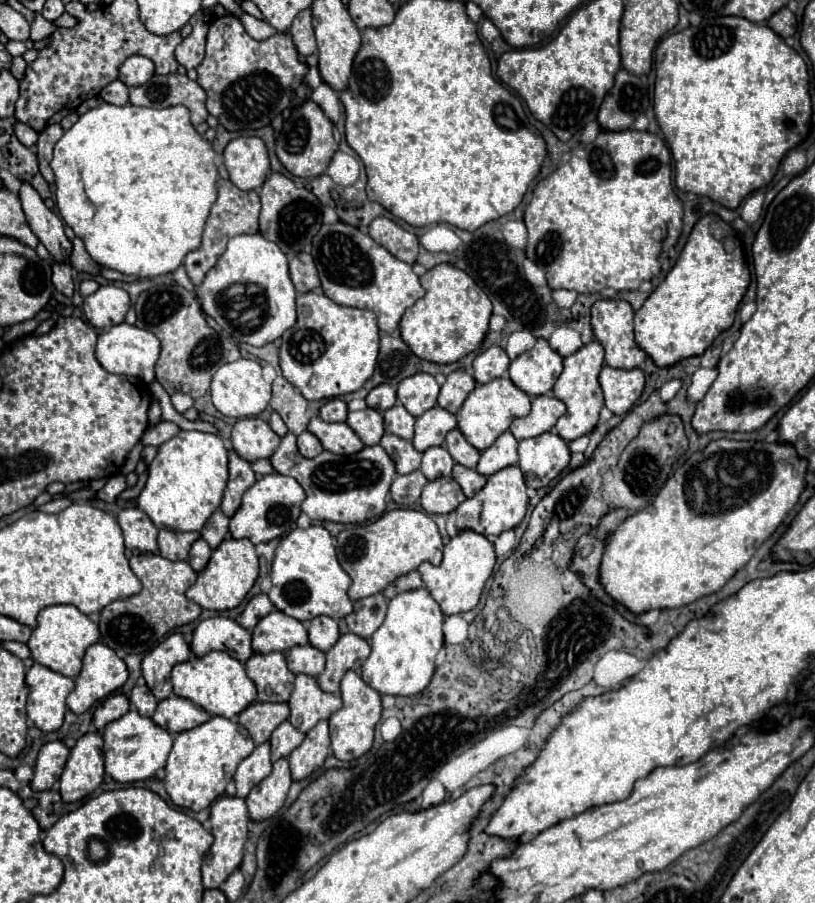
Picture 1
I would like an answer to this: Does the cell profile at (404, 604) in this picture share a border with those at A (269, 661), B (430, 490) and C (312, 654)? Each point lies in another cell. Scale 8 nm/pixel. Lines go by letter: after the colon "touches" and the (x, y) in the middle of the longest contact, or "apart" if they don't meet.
A: apart
B: apart
C: apart

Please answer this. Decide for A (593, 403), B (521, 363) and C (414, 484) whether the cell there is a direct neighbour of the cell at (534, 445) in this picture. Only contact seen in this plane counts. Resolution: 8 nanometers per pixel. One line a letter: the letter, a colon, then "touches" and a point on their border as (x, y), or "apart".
A: touches (561, 436)
B: apart
C: apart

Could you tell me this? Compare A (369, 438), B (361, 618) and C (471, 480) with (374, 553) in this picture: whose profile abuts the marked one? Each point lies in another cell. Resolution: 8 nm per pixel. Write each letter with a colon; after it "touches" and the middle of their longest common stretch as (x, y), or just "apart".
A: apart
B: touches (369, 596)
C: apart

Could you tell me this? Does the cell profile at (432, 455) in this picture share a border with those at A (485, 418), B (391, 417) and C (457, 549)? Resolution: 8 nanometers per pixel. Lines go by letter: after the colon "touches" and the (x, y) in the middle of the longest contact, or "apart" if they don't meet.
A: apart
B: apart
C: apart

